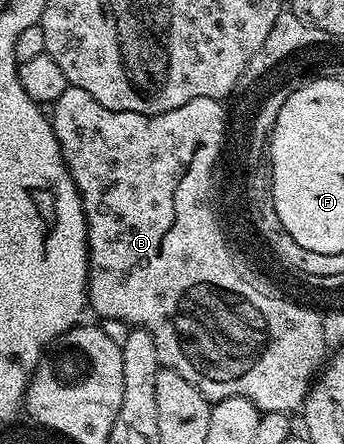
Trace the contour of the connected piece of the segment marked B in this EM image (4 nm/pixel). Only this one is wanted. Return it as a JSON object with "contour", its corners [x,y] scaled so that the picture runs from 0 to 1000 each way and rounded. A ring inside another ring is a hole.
{"contour":[[[195,191],[186,209],[151,234],[151,248],[157,248],[151,282],[163,297],[163,315],[174,324],[186,369],[227,426],[250,489],[250,570],[262,574],[262,599],[250,606],[256,689],[297,716],[323,716],[331,725],[369,725],[363,730],[369,736],[424,743],[453,770],[453,802],[468,822],[535,847],[535,856],[547,856],[547,865],[558,865],[558,874],[578,878],[610,908],[619,910],[654,896],[718,896],[733,901],[733,910],[756,928],[843,932],[887,908],[890,892],[901,885],[907,854],[939,831],[953,784],[936,777],[936,741],[927,741],[919,714],[858,696],[855,689],[820,687],[820,680],[776,678],[773,671],[735,660],[706,642],[703,628],[692,626],[680,606],[672,606],[669,581],[660,579],[654,556],[640,545],[645,534],[640,534],[637,514],[625,507],[625,489],[602,466],[602,457],[616,446],[622,383],[637,372],[663,295],[663,248],[645,236],[648,232],[631,221],[573,221],[547,225],[547,234],[523,234],[523,243],[500,243],[500,252],[462,257],[360,252],[302,243],[302,234],[267,225],[267,216],[244,207],[244,198],[221,198],[209,191]]]}

